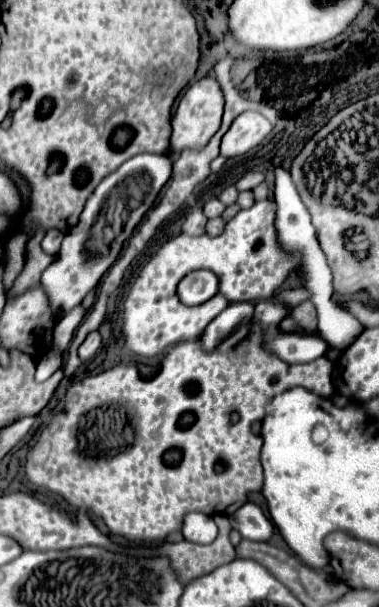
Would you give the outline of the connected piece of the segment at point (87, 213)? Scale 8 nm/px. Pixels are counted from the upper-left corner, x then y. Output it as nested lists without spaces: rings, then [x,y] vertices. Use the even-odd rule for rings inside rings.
[[[141,153],[125,161],[117,171],[107,175],[85,203],[79,223],[65,235],[63,245],[55,261],[43,271],[41,285],[51,299],[51,307],[57,317],[69,313],[83,297],[99,283],[103,273],[117,259],[125,239],[133,233],[137,223],[143,219],[147,209],[157,199],[161,187],[171,177],[171,157]],[[121,203],[121,207],[117,207]]]

